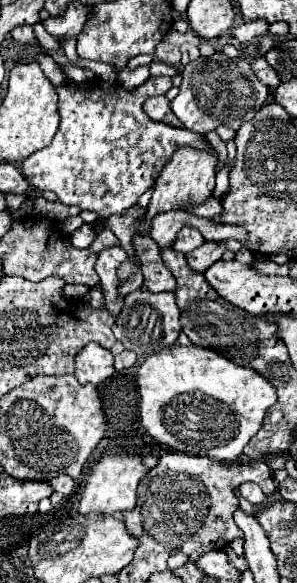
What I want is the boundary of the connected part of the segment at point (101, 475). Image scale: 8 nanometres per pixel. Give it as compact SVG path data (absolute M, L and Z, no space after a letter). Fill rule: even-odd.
M128 453L104 455L94 465L92 473L86 479L84 493L80 499L80 513L84 517L88 517L90 513L98 513L100 517L104 517L104 515L132 511L132 507L136 507L136 487L138 487L138 481L144 477L144 473L146 473L146 467L142 465L140 455L128 455Z

